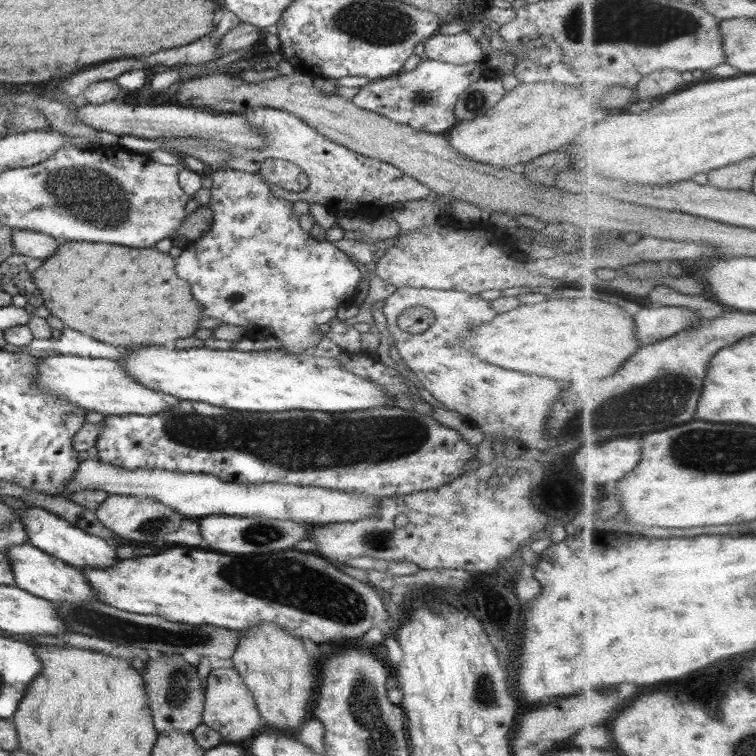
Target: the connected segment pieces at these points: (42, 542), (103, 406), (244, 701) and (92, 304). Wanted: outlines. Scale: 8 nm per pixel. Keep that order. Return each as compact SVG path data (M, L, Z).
M26 503L26 506L14 510L14 513L24 523L28 543L43 550L46 554L62 560L62 562L67 562L70 566L75 566L79 569L80 566L82 568L92 566L92 568L106 570L108 566L114 566L118 562L118 556L116 556L116 548L114 546L110 546L106 540L102 540L98 536L92 536L92 534L76 528L68 520L60 518L60 516L49 510Z
M55 354L46 358L38 358L36 385L40 385L46 393L58 393L64 400L70 401L76 408L86 412L101 412L104 415L124 414L158 414L160 410L168 410L170 406L178 406L182 400L170 394L147 389L115 360L108 358L82 358L72 354Z
M234 668L212 669L207 677L203 723L220 734L226 742L242 742L264 732L268 727L256 708L254 697Z
M62 241L56 254L43 262L40 268L32 272L32 281L40 289L40 296L44 299L44 306L48 308L50 315L60 319L64 326L112 346L168 346L180 338L192 336L198 330L198 322L206 316L190 294L190 284L176 276L174 257L170 253L161 252L155 246L136 250L126 246Z

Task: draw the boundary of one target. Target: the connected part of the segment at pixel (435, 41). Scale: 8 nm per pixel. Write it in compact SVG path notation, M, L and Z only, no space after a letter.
M468 31L453 35L434 34L425 40L426 58L463 65L481 61L486 52Z

